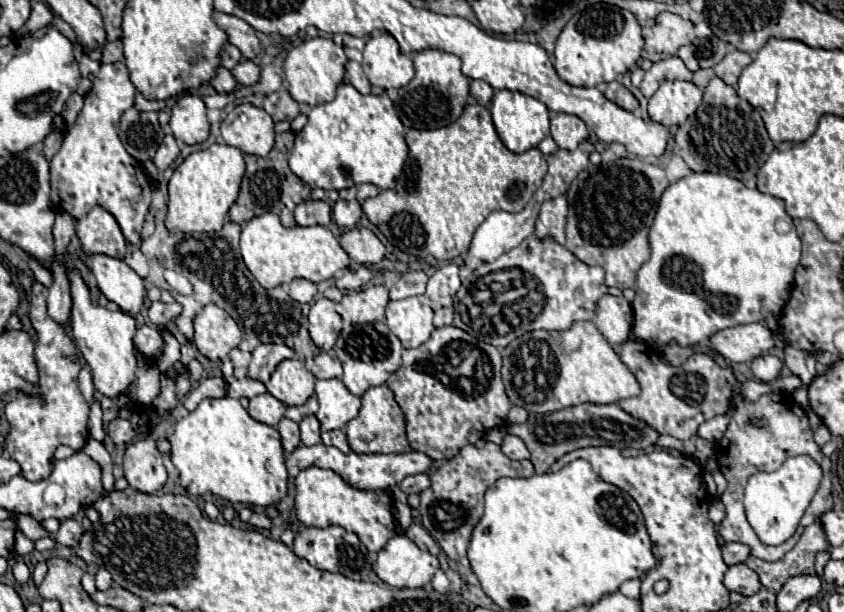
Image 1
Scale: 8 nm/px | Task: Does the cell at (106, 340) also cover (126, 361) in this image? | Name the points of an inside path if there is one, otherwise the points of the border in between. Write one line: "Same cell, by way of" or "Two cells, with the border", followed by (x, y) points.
Same cell, by way of (113, 354)

